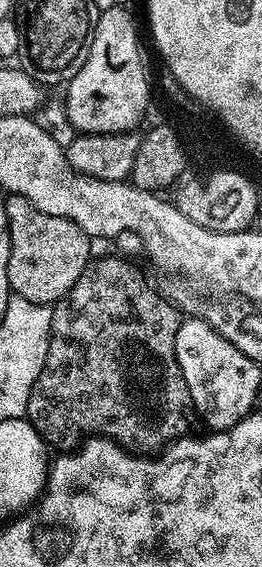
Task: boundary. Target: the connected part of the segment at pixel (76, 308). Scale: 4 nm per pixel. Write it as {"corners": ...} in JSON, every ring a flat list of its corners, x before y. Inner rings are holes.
{"corners":[[110,253,107,259,91,258,84,273,80,273,80,281,76,281,76,285,72,285,72,289,68,289,68,293,63,299,59,299,57,303,53,304,48,357,44,361,44,369,36,381,36,385,32,385,32,393,28,397,28,409,26,410,26,418,42,434,43,440,51,448,73,449,87,437,101,437,111,439,135,455,149,456,151,453,161,452,171,443,175,443,177,439,189,436,191,434,190,426,193,425,194,419,196,423,192,393,188,389,188,385,184,381,184,373,180,373,180,365,176,361,176,333,180,329,183,316,173,302,163,292,162,296,130,263,133,262,114,253]]}

